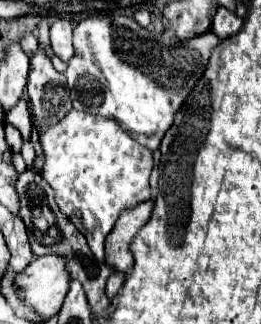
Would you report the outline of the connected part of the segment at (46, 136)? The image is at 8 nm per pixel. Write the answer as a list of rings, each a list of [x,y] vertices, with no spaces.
[[[71,110],[57,124],[43,122],[39,126],[39,142],[45,154],[41,176],[55,190],[61,212],[79,224],[91,252],[103,262],[105,236],[113,230],[121,212],[151,198],[151,150],[137,144],[115,120],[79,110]]]

